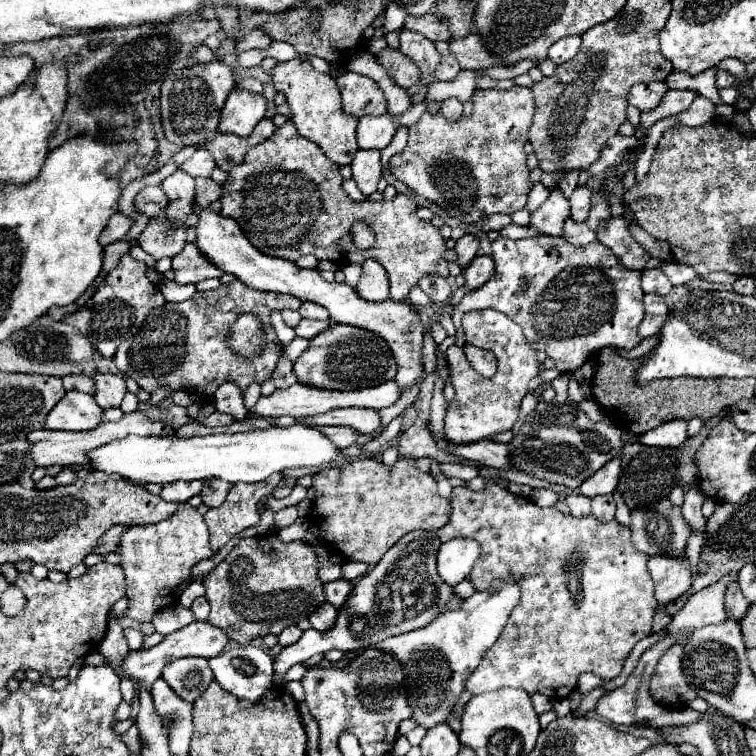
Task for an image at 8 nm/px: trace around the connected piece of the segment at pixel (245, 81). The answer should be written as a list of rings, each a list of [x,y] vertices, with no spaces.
[[[242,78],[242,80],[238,80],[236,84],[234,84],[234,88],[236,90],[248,90],[248,92],[252,92],[252,94],[262,94],[263,85],[260,80],[256,80],[256,78]]]

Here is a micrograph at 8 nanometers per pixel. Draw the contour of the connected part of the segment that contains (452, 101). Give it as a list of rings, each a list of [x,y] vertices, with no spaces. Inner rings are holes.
[[[448,98],[442,102],[442,116],[446,120],[460,120],[462,118],[462,102],[456,98]]]

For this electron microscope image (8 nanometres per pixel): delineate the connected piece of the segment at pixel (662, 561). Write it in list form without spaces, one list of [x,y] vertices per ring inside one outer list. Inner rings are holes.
[[[650,556],[648,572],[656,584],[656,600],[660,604],[672,602],[692,586],[690,562],[670,556]]]

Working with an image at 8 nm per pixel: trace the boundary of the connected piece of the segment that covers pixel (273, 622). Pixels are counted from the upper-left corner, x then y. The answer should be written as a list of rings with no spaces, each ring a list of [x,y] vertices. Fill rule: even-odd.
[[[278,534],[240,540],[204,580],[212,608],[208,622],[226,628],[230,640],[242,646],[268,634],[278,636],[284,626],[308,618],[326,602],[318,570],[316,550],[304,540],[282,542]]]

